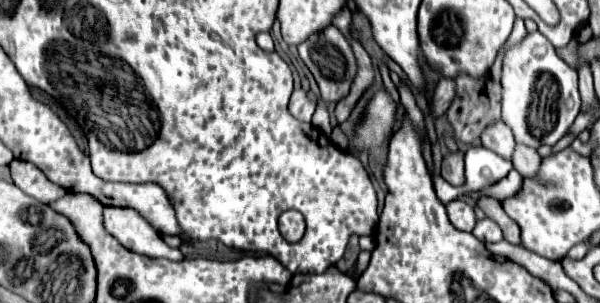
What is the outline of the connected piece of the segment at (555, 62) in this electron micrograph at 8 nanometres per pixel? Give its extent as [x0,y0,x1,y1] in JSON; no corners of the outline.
[500,31,580,149]

